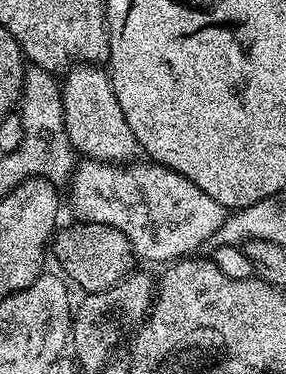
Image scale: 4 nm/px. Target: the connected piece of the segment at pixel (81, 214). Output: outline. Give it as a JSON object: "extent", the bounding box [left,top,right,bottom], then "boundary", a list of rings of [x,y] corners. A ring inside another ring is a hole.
{"extent":[68,158,224,264],"boundary":[[[83,158],[75,166],[74,174],[68,184],[70,190],[70,207],[74,210],[74,219],[83,223],[99,223],[112,225],[128,237],[133,254],[150,263],[169,264],[171,261],[185,259],[197,247],[206,247],[208,237],[216,233],[222,224],[224,209],[204,189],[192,185],[188,177],[176,173],[172,169],[160,166],[153,161],[138,163],[139,161],[121,163],[102,162],[96,159]]]}

